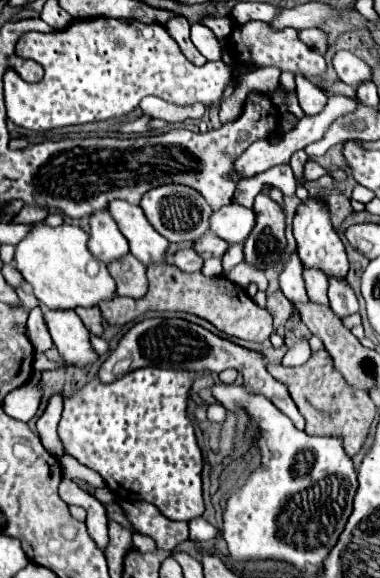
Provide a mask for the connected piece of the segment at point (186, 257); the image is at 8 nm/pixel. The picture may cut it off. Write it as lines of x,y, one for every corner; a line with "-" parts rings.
180,248
174,252
174,266
178,266
180,270
186,270
186,272
200,270
202,262
204,260
192,248

